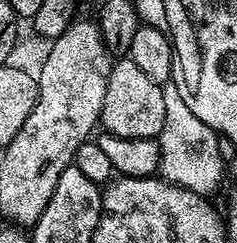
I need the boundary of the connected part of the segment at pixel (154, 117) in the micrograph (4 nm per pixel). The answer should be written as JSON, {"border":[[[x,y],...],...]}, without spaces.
{"border":[[[117,58],[110,69],[106,85],[106,101],[102,101],[99,126],[114,137],[156,139],[162,133],[162,125],[166,121],[163,92],[163,86],[150,81],[150,77],[146,77],[146,73],[142,73],[142,69],[138,69],[138,65],[134,65],[132,59]]]}

